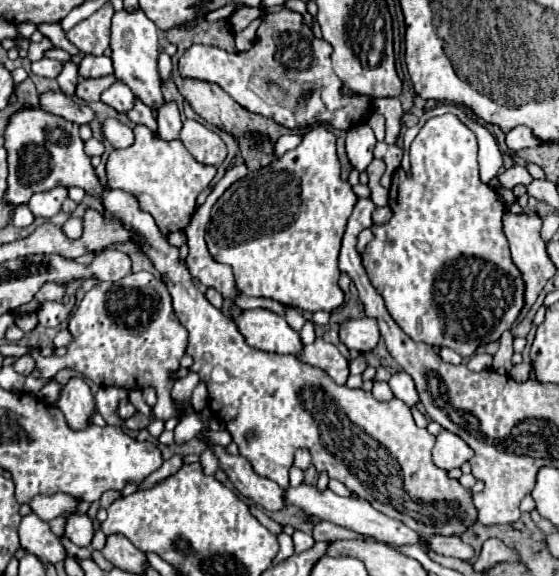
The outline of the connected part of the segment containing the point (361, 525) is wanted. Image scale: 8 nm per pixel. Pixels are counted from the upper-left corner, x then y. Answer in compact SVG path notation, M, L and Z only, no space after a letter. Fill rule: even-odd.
M301 483L299 487L289 487L289 489L285 489L285 495L283 495L283 497L285 497L285 503L287 503L287 505L295 505L295 507L299 507L301 511L313 515L313 517L319 517L321 521L335 523L335 525L345 527L345 529L351 529L351 531L355 531L355 533L367 535L367 537L371 537L371 539L375 539L375 541L383 541L383 543L391 543L391 545L425 545L425 543L427 543L427 537L421 537L417 531L409 529L405 523L383 515L381 511L377 511L375 507L371 507L369 501L335 495L329 487L323 489L323 491L319 491L315 485Z

